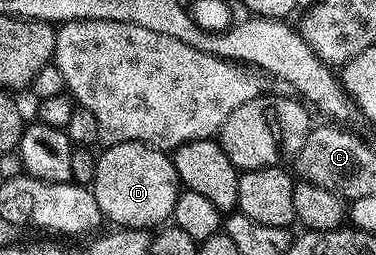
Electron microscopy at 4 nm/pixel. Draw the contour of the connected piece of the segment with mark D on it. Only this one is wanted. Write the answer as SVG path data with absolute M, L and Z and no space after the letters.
M124 141L109 145L105 154L97 157L97 170L91 186L101 208L102 218L109 217L122 229L161 227L172 218L179 192L177 172L172 156L164 149L154 149L142 141Z

